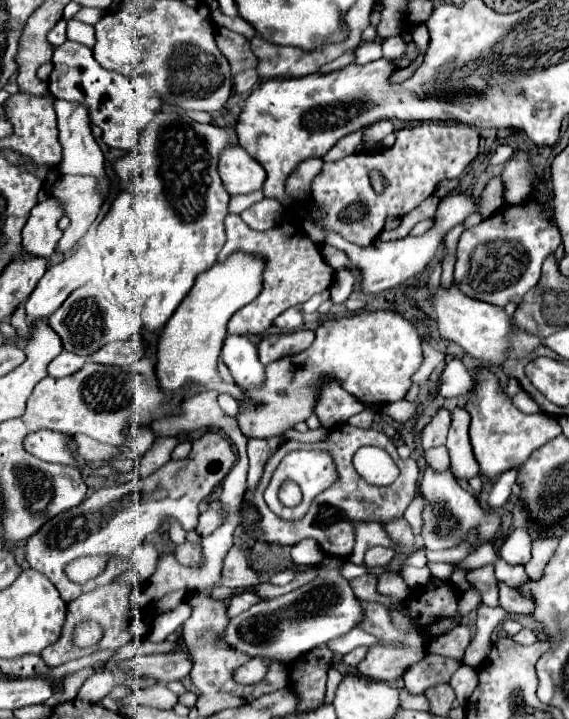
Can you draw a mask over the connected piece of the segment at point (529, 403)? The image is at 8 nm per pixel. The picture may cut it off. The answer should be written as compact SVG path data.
M519 390L519 392L515 394L513 404L515 404L521 412L529 412L529 414L539 412L539 404L535 404L535 400L533 400L527 392L523 392L523 390Z

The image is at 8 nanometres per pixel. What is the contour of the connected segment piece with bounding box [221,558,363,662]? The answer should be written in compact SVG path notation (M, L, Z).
M323 558L323 570L311 584L285 596L257 602L243 614L231 618L221 642L251 658L267 656L277 662L285 662L289 658L303 656L303 652L309 652L319 644L347 634L349 630L359 626L363 612L359 600L349 588L349 580L339 576L341 564L343 560L339 558Z

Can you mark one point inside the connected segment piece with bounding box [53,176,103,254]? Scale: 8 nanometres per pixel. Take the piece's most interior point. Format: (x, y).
(79, 193)

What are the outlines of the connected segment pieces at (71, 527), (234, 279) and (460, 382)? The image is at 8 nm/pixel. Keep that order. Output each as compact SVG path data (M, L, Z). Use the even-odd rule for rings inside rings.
M205 432L203 436L193 440L193 448L191 454L185 460L169 460L165 466L161 466L157 472L153 472L147 478L135 478L127 484L119 484L119 486L107 486L107 488L99 488L97 492L93 492L89 496L89 500L83 500L83 504L61 512L59 516L55 516L53 520L49 520L35 536L31 536L31 540L27 540L27 562L31 564L31 568L35 568L37 572L45 574L55 588L59 590L61 598L65 602L77 600L81 594L93 590L99 584L109 584L115 576L123 574L132 568L129 558L137 548L142 546L147 536L151 532L157 532L161 528L163 522L167 520L177 520L185 530L195 530L197 526L197 506L203 498L207 498L213 488L229 474L229 470L233 468L237 456L233 452L233 446L227 438L223 438L217 432ZM97 554L109 554L109 556L123 556L123 568L105 568L105 582L85 582L85 584L75 584L67 578L65 574L65 566L81 556L97 556Z
M237 252L231 254L225 262L215 264L211 270L197 276L189 296L185 296L185 300L179 304L179 308L159 334L155 376L159 380L159 388L165 394L179 394L185 386L191 386L189 394L217 390L230 394L238 403L250 402L236 384L221 380L217 372L217 360L223 340L227 336L229 318L261 292L261 272L261 258Z
M453 360L445 366L441 380L435 384L431 394L443 396L443 398L463 398L473 388L473 378L469 370L463 366L461 360Z

